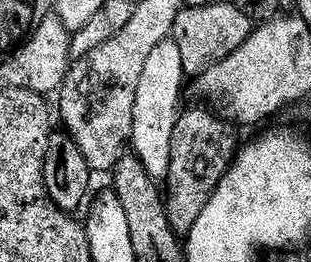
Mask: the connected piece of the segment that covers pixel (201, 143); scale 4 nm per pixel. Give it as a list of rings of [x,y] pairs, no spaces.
[[[191,107],[182,112],[173,129],[173,145],[169,149],[169,171],[165,180],[165,206],[167,209],[167,220],[175,231],[176,235],[186,237],[197,225],[197,217],[201,217],[201,212],[209,205],[209,197],[217,189],[219,182],[225,177],[225,173],[230,169],[232,161],[241,146],[241,139],[235,136],[237,130],[234,122],[228,121],[223,115],[214,110],[203,107]]]

